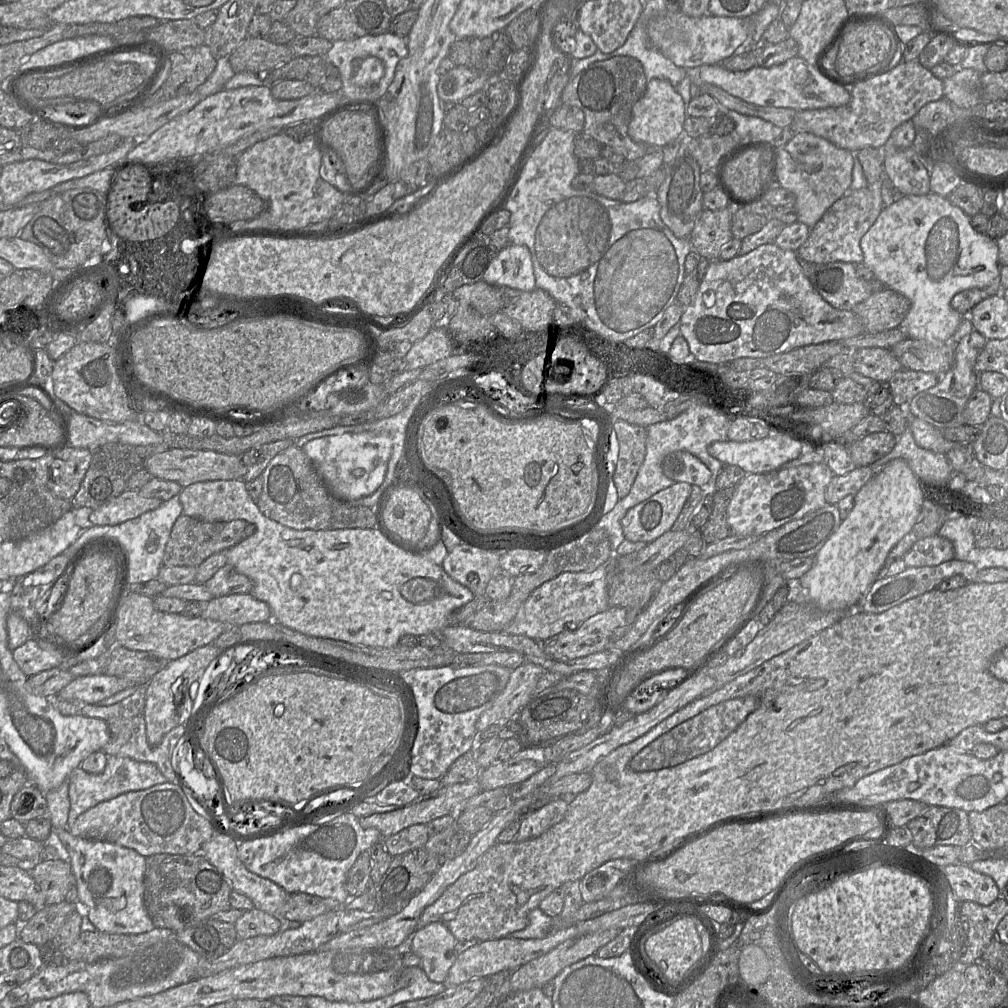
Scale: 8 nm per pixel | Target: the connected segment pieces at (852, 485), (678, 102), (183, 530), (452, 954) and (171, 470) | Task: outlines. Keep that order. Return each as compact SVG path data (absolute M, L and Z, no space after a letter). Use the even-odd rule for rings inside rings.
M856 467L842 476L833 476L825 489L825 500L828 504L837 504L847 495L857 494L874 476L876 471L871 467Z
M653 78L648 81L642 97L632 109L628 126L629 136L647 145L664 147L669 142L684 136L686 104L668 80Z
M182 513L176 519L171 529L170 537L165 547L162 565L198 567L212 554L227 551L244 540L243 531L247 526L247 523L248 522L244 520L208 522Z
M439 922L418 928L411 936L411 951L420 958L419 967L429 980L446 983L448 972L457 958L456 941L452 933Z
M169 448L164 452L153 454L144 460L144 468L153 477L177 482L182 487L202 481L243 479L245 474L241 456L187 448Z

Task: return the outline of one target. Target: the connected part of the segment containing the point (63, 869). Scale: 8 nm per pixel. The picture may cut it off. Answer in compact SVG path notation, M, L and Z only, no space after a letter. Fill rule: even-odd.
M41 860L29 872L43 893L47 906L68 900L70 891L75 887L69 861Z

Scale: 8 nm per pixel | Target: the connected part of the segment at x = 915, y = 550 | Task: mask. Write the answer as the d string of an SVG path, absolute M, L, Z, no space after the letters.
M935 534L918 540L904 555L907 567L936 566L954 559L955 551L952 542Z

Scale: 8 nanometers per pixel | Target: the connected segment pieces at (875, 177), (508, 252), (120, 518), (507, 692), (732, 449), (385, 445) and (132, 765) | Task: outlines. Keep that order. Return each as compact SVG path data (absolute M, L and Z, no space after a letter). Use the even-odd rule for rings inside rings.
M883 147L863 148L854 153L860 162L867 186L849 191L834 202L821 219L810 229L807 240L796 251L801 261L824 264L831 262L862 263L864 260L860 240L874 224L884 208L881 188L884 182Z
M511 244L501 250L488 265L483 281L496 287L534 290L535 276L529 249Z
M127 489L110 502L92 511L90 521L96 526L116 525L157 509L163 503L157 498L142 496L137 490Z
M527 661L513 669L495 705L476 721L477 732L482 733L497 722L516 718L536 693L536 685L545 672L547 670L540 665Z
M770 427L770 434L763 439L717 441L709 445L708 452L723 464L739 466L747 474L762 474L777 470L798 458L803 452L803 445Z
M370 432L344 433L311 440L302 449L335 497L355 501L371 495L382 485L392 454L392 439Z
M107 755L106 767L99 774L88 773L79 766L72 770L67 779L70 800L67 826L70 828L80 814L103 801L113 799L126 792L145 790L165 782L167 782L166 777L154 763L137 761L129 757Z

